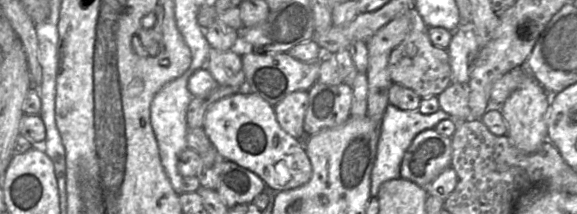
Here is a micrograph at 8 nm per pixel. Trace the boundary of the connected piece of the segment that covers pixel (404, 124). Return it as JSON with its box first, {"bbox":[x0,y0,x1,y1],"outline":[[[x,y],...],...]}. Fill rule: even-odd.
{"bbox":[370,104,451,198],"outline":[[[391,104],[387,106],[380,122],[380,137],[376,161],[371,172],[372,189],[370,189],[370,191],[373,191],[373,198],[377,198],[378,190],[382,183],[400,178],[400,168],[403,156],[414,137],[424,130],[434,129],[440,121],[450,118],[451,115],[441,109],[433,114],[426,115],[418,110],[403,111]]]}

